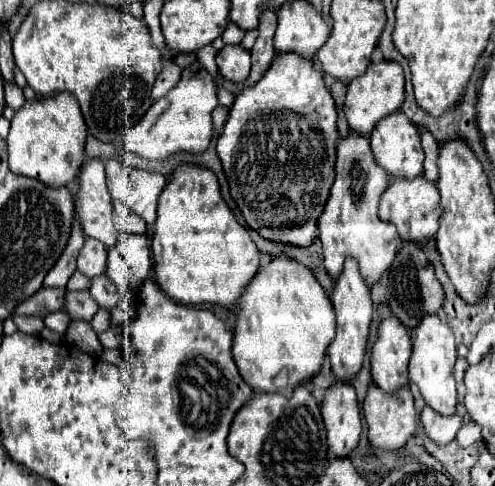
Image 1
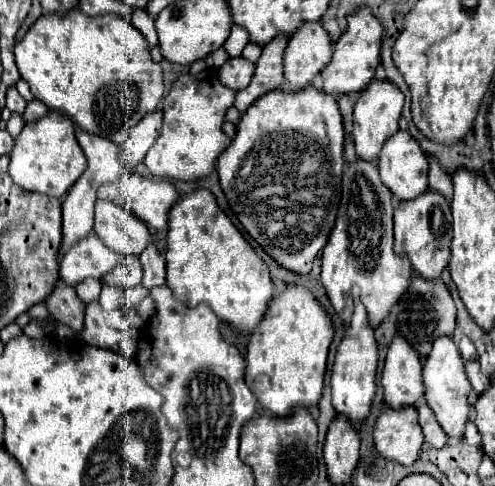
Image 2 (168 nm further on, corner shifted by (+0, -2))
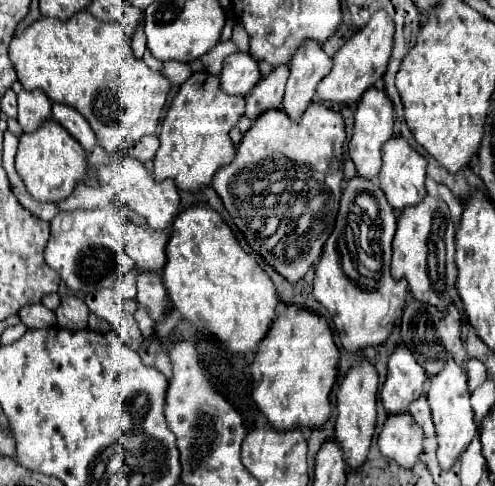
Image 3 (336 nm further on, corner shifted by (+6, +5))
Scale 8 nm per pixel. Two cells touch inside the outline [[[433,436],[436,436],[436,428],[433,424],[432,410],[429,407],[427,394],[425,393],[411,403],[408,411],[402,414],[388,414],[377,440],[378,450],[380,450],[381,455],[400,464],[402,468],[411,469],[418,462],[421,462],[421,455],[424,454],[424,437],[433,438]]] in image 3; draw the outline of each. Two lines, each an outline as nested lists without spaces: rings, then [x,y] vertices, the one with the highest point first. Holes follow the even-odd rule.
[[[426,393],[414,400],[409,406],[408,411],[413,421],[424,431],[424,437],[433,438],[433,436],[436,436],[436,428],[432,420],[432,410],[429,407]]]
[[[409,411],[402,414],[388,414],[377,440],[381,455],[411,469],[421,462],[424,454],[424,431],[413,421]]]

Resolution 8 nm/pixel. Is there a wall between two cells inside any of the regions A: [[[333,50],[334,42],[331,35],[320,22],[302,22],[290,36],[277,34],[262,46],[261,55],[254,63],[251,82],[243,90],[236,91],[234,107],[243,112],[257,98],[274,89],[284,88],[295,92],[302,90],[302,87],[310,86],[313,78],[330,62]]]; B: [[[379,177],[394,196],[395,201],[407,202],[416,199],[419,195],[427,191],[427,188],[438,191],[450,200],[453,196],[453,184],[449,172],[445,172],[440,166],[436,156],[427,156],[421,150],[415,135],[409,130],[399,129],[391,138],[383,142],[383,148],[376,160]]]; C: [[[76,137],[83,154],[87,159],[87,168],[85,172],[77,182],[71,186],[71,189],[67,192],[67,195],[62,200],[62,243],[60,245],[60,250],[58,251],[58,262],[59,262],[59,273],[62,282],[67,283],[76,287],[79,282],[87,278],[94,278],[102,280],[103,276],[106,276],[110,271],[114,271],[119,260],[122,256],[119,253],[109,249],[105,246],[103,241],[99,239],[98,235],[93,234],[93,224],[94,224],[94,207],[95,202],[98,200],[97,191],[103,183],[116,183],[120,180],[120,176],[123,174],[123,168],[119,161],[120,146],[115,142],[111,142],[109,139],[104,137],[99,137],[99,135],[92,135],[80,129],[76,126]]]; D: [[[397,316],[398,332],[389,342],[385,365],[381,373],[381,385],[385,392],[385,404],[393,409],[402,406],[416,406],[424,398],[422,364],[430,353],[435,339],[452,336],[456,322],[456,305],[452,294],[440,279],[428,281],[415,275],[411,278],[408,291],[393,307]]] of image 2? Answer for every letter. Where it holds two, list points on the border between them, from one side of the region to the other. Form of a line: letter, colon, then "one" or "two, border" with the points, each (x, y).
A: two, border (288, 36), (281, 58), (283, 77), (287, 88)
B: two, border (428, 156), (427, 172), (428, 187)
C: two, border (91, 231), (85, 238), (74, 243), (60, 259), (59, 263)
D: two, border (397, 332), (411, 346), (423, 360)

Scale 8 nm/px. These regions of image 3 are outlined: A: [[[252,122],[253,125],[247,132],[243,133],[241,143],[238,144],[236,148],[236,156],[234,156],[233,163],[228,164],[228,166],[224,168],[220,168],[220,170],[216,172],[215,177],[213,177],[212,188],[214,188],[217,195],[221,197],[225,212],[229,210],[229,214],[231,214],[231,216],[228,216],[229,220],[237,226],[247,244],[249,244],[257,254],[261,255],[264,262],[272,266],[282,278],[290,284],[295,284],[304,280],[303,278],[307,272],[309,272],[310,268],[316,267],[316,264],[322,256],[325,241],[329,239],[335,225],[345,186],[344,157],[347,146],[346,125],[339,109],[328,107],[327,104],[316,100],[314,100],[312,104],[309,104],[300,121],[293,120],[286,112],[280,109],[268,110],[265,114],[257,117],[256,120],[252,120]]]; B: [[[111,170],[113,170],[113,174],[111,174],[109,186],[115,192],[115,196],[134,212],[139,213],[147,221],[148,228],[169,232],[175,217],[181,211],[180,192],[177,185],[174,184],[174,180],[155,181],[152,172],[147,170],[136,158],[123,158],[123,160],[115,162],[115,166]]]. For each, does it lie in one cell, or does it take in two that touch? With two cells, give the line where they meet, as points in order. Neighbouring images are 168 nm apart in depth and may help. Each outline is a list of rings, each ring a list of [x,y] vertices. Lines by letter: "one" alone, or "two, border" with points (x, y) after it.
A: one
B: one

